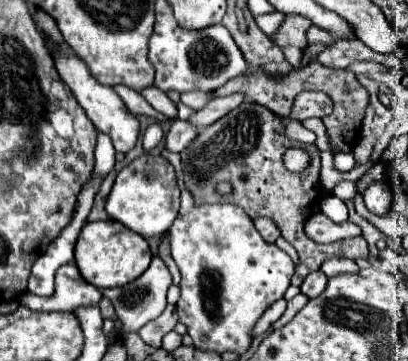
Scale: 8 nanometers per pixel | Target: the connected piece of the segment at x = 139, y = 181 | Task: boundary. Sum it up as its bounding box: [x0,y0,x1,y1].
[106,154,180,238]

